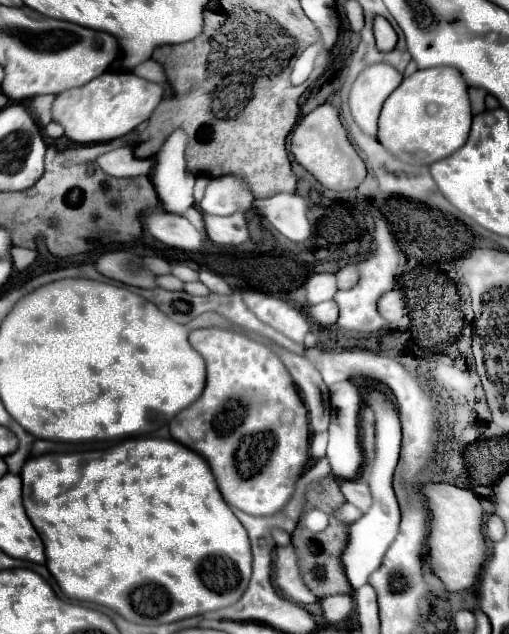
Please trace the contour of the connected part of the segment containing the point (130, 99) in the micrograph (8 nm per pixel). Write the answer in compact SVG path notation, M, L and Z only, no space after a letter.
M106 71L84 87L60 93L52 107L52 117L66 129L66 137L74 143L104 143L134 131L140 123L148 121L152 111L164 97L160 83L150 83L134 73Z

